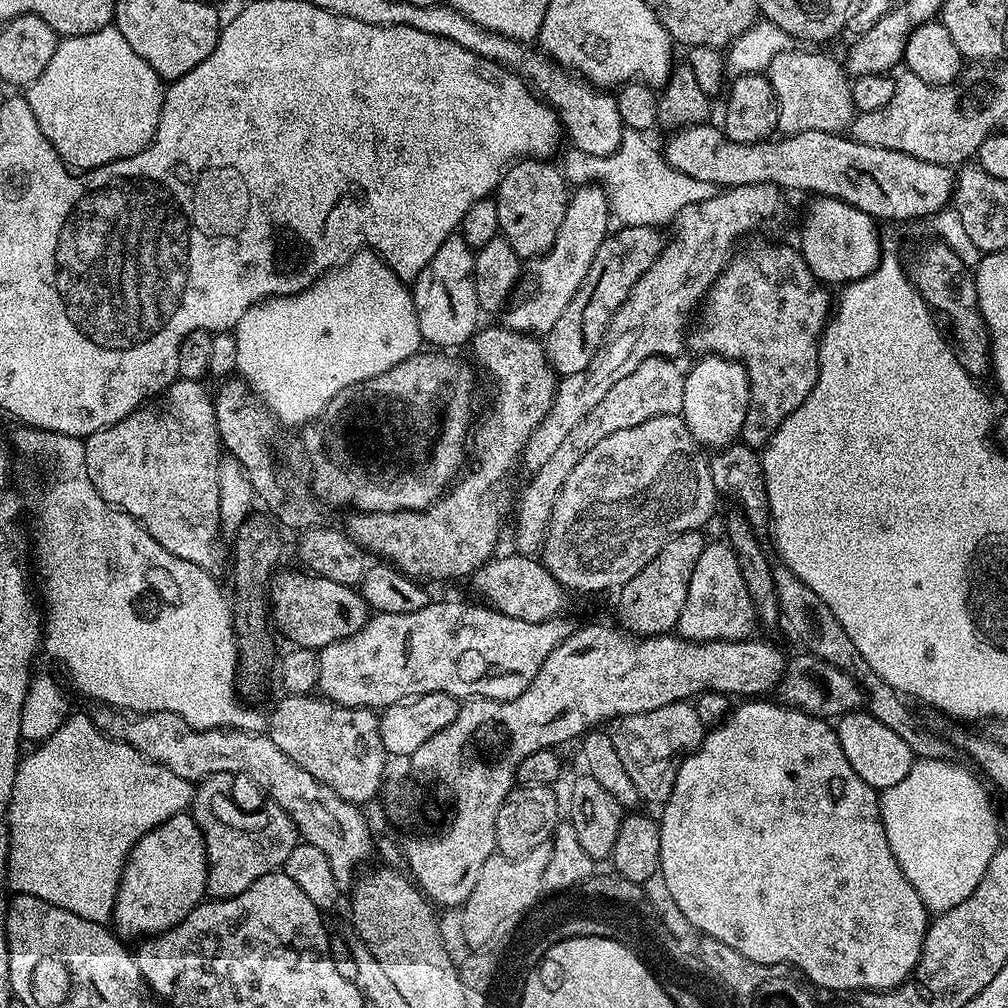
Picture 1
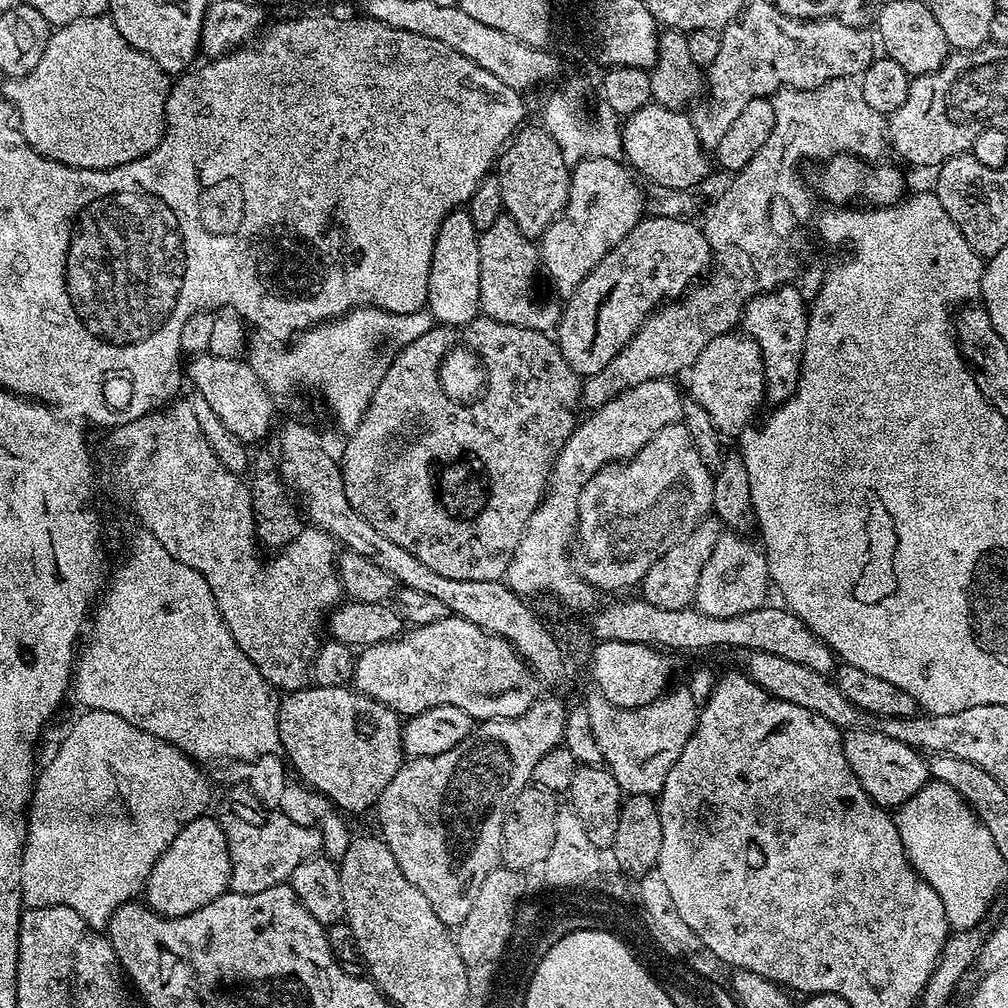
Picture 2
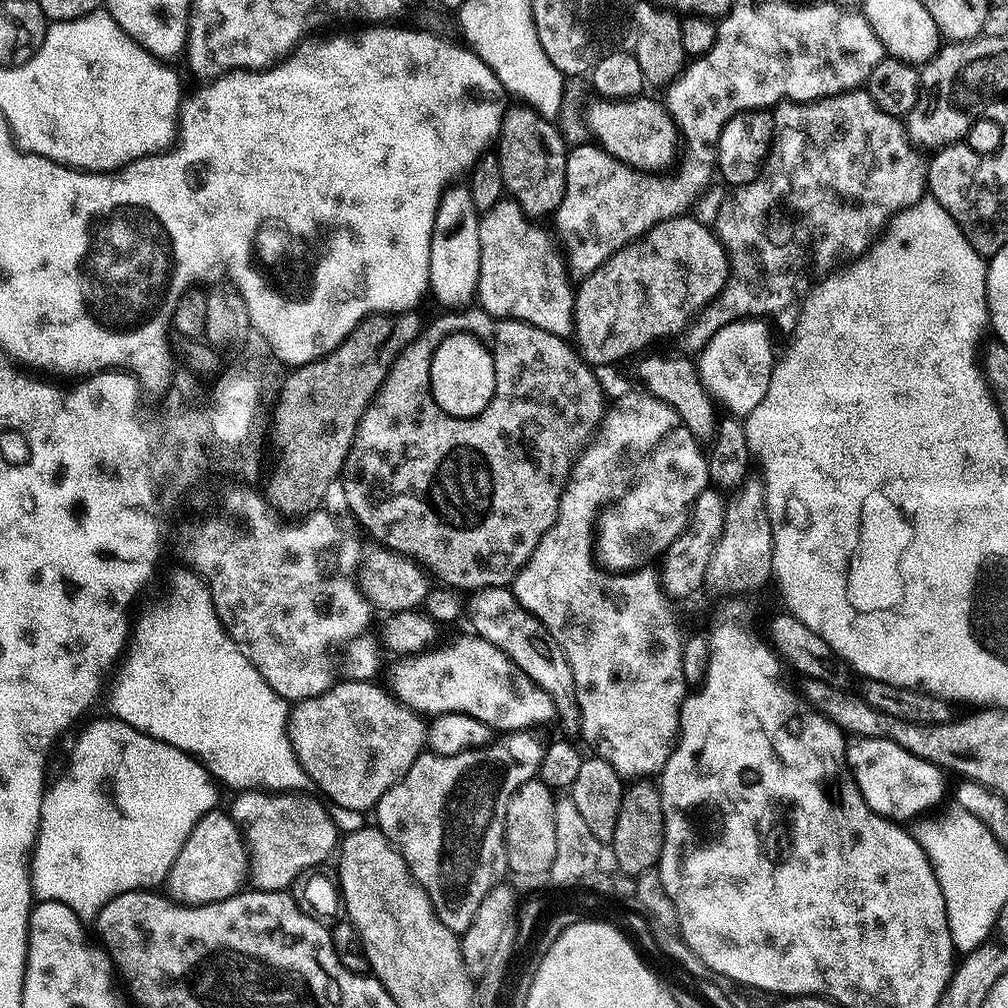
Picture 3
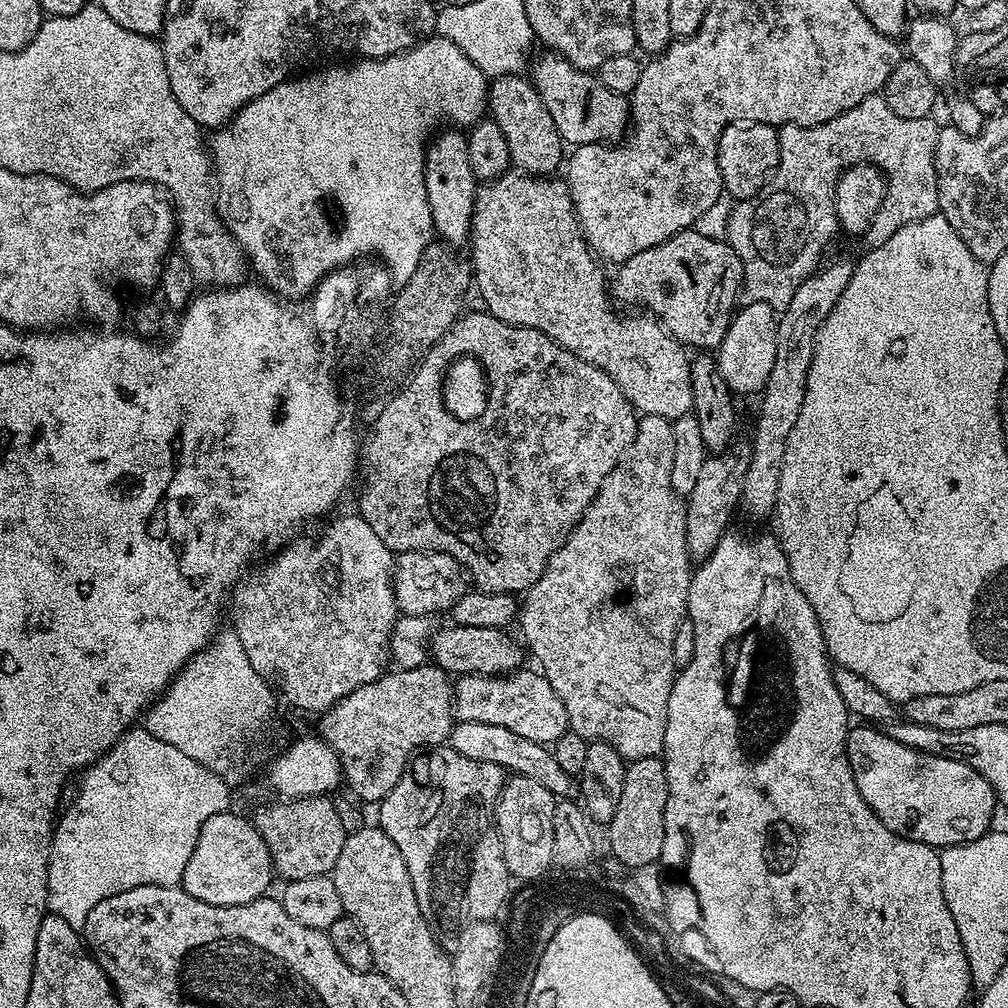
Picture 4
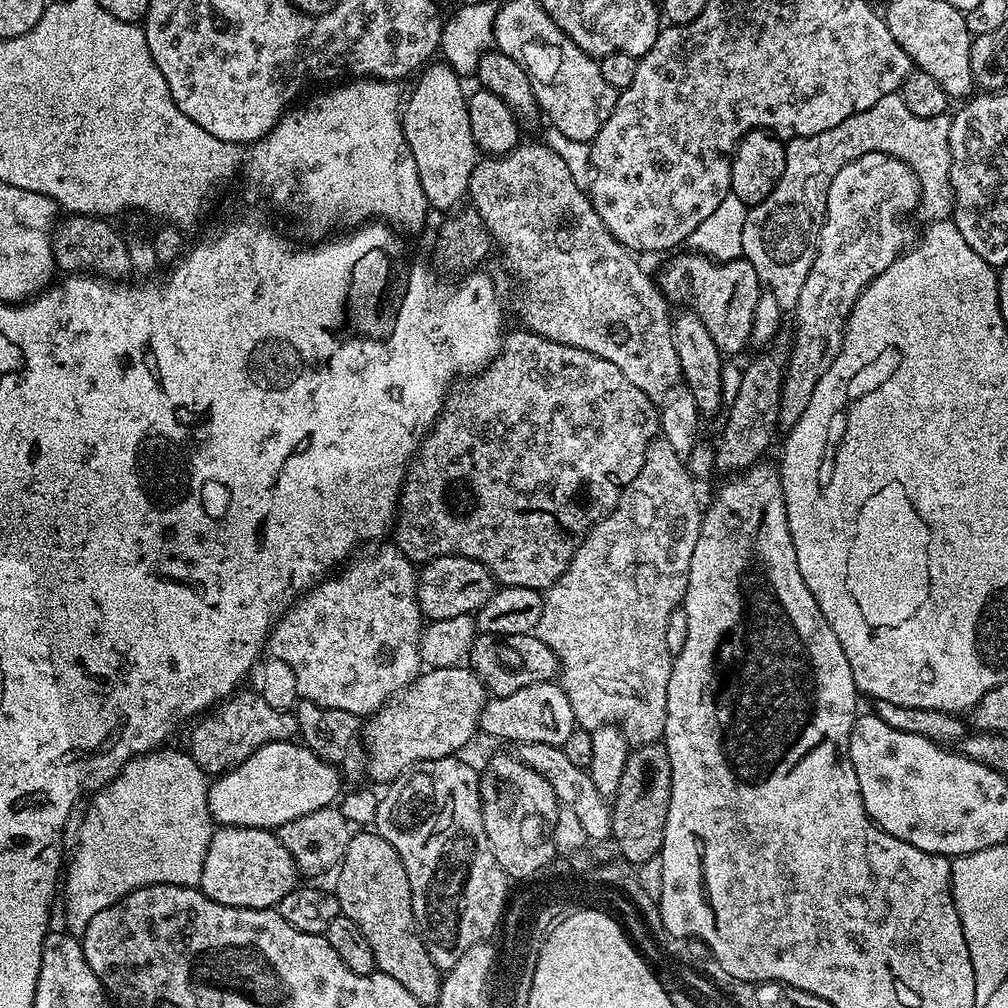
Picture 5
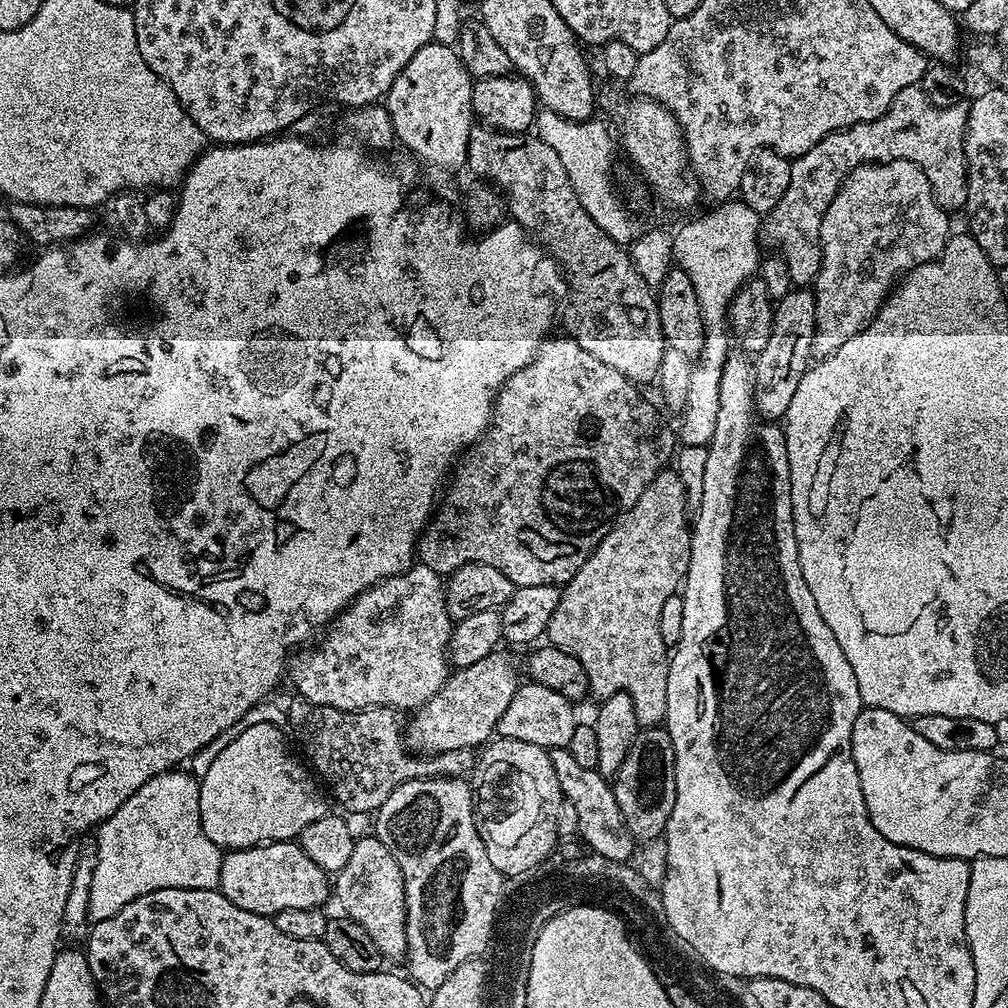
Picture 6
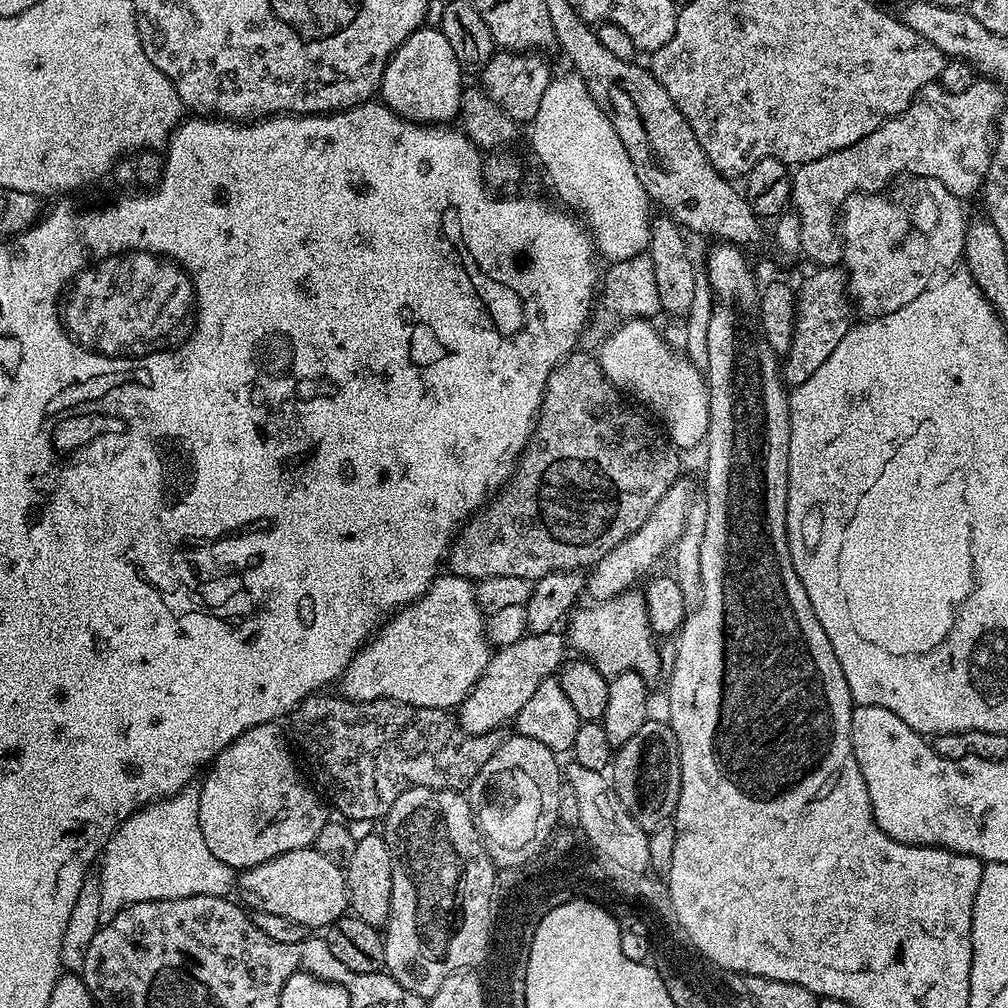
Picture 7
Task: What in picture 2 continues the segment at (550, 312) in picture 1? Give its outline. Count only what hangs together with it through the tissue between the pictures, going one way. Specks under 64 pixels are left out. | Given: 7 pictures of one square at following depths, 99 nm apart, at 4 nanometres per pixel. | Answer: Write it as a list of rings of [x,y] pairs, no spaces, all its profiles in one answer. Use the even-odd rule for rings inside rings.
[[[586,157],[570,168],[572,181],[570,182],[570,194],[564,207],[564,211],[552,221],[551,226],[544,231],[543,236],[538,240],[538,251],[540,254],[540,263],[543,271],[548,271],[550,279],[556,283],[555,295],[560,298],[567,298],[582,286],[586,274],[634,230],[634,226],[645,215],[644,211],[644,192],[636,185],[637,177],[632,175],[619,159],[610,157]]]

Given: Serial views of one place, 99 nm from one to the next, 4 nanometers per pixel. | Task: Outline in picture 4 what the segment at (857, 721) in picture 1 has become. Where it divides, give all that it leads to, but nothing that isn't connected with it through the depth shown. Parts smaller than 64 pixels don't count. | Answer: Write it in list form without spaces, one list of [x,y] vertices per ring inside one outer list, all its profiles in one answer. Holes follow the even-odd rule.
[[[876,726],[849,727],[846,750],[860,796],[894,834],[943,850],[955,844],[974,842],[993,827],[992,815],[998,809],[996,791],[990,786],[990,782],[986,782],[986,778],[982,778],[982,774],[978,774],[978,770],[957,760],[928,756],[910,746],[902,746],[902,742],[894,742],[887,731]]]

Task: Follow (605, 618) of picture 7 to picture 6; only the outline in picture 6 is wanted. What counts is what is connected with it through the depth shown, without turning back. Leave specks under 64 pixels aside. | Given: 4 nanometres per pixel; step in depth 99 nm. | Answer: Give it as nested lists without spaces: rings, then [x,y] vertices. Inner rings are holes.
[[[665,470],[659,472],[654,478],[654,482],[650,482],[650,486],[646,486],[642,498],[638,498],[635,506],[624,513],[613,524],[612,529],[606,534],[606,538],[602,538],[602,542],[598,542],[598,546],[593,550],[592,556],[580,567],[578,574],[574,574],[574,578],[563,585],[560,601],[548,623],[546,636],[547,639],[552,639],[549,640],[551,647],[561,648],[570,654],[574,654],[580,659],[582,666],[586,666],[589,693],[593,697],[596,695],[596,698],[603,698],[615,692],[630,694],[630,698],[634,702],[634,714],[641,726],[660,726],[664,724],[664,715],[666,714],[666,678],[668,677],[670,646],[662,638],[662,630],[658,626],[658,622],[662,619],[662,605],[666,603],[666,598],[677,595],[678,589],[681,587],[684,576],[688,573],[688,567],[690,566],[692,529],[690,527],[690,516],[684,513],[684,511],[689,511],[689,508],[690,506],[684,497],[684,487],[675,471]]]

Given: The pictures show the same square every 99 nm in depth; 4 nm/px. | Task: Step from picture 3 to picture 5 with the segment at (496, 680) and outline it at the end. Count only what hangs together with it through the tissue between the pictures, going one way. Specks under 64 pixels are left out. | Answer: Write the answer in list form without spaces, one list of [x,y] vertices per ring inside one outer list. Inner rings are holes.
[[[553,682],[526,686],[522,690],[514,690],[514,694],[509,696],[492,696],[484,705],[478,728],[496,740],[512,740],[513,745],[546,742],[563,746],[566,738],[577,731],[578,725],[563,687]]]

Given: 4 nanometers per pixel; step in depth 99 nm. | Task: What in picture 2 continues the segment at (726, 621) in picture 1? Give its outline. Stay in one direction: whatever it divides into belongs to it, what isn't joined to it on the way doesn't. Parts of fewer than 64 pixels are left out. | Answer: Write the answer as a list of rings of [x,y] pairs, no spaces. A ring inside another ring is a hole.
[[[725,531],[720,535],[706,566],[702,566],[702,575],[698,577],[698,590],[694,601],[696,610],[710,618],[734,618],[769,603],[768,557],[755,539],[748,539],[752,538],[739,532]]]

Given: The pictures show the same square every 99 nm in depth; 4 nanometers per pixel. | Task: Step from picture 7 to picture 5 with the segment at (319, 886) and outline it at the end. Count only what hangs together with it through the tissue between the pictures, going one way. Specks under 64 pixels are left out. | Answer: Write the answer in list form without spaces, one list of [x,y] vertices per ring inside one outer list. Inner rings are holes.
[[[217,827],[210,838],[210,850],[202,866],[199,889],[222,906],[275,908],[298,887],[298,869],[290,850],[282,846],[279,835],[267,828]]]

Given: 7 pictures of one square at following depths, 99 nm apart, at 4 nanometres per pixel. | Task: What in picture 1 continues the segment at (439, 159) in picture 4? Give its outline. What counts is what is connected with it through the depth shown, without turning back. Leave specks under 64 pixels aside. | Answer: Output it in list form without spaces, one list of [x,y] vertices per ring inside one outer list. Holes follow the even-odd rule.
[[[453,234],[438,246],[438,254],[411,281],[410,291],[418,318],[420,339],[436,350],[456,350],[459,344],[467,345],[478,331],[482,313],[478,294],[474,290],[474,250],[459,234]]]

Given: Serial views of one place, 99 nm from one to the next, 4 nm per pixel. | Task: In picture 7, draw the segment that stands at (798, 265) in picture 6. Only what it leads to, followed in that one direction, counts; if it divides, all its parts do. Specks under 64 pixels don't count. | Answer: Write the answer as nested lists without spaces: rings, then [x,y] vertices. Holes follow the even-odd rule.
[[[977,78],[973,84],[966,86],[962,94],[947,92],[939,83],[928,84],[912,99],[905,112],[898,113],[888,120],[874,134],[866,134],[854,146],[846,146],[837,152],[826,154],[814,162],[799,165],[792,172],[791,207],[801,220],[801,248],[804,256],[808,255],[816,266],[836,266],[842,260],[842,245],[838,235],[838,213],[840,205],[847,196],[855,192],[878,192],[885,187],[887,180],[895,181],[899,172],[908,172],[909,177],[937,180],[950,190],[950,194],[967,198],[981,191],[984,176],[992,161],[992,149],[996,134],[996,122],[1000,113],[1005,111],[1005,89],[987,79]]]

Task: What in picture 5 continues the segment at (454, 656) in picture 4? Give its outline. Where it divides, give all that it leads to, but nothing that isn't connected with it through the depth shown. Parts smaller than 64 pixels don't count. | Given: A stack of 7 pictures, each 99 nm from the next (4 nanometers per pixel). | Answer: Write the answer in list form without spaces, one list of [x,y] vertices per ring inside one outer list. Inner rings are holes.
[[[530,632],[509,636],[477,635],[466,660],[472,671],[484,681],[492,696],[509,696],[514,694],[514,690],[522,690],[526,686],[550,684],[560,674],[560,663],[554,650],[550,650],[546,642]]]

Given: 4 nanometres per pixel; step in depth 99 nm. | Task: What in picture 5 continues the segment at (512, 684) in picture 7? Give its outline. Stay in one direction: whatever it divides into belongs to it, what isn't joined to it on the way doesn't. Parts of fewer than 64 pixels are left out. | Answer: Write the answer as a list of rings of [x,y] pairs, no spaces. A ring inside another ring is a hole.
[[[471,667],[421,671],[413,684],[407,684],[388,703],[367,717],[362,728],[366,776],[384,786],[422,760],[463,753],[472,735],[477,735],[485,703],[486,685]]]

